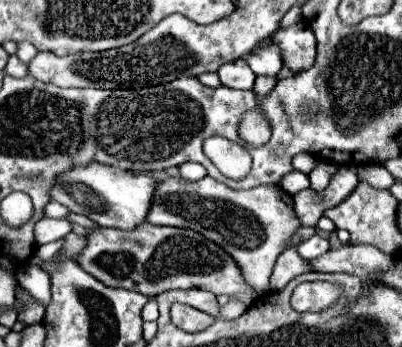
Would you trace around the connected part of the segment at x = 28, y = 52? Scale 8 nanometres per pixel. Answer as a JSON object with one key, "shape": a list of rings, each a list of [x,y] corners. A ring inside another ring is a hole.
{"shape":[[[18,42],[18,50],[16,50],[16,56],[22,60],[22,62],[30,62],[34,56],[36,56],[36,48],[30,44],[30,42]]]}

